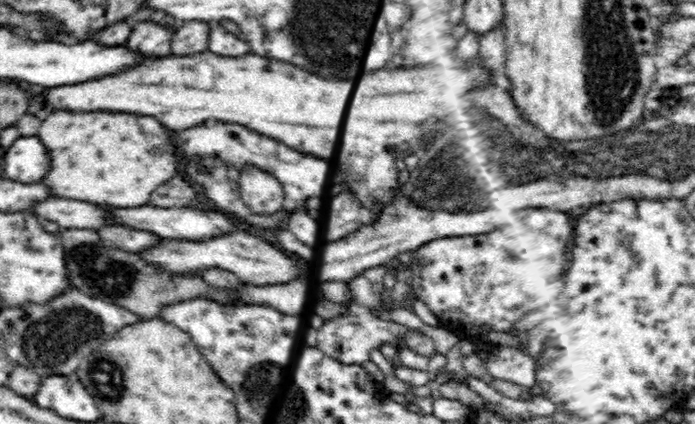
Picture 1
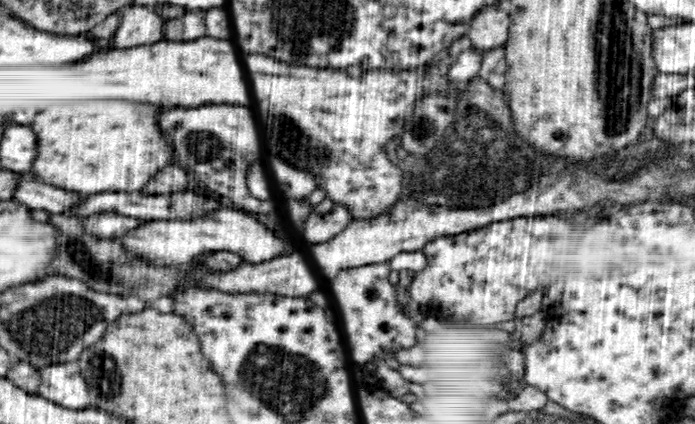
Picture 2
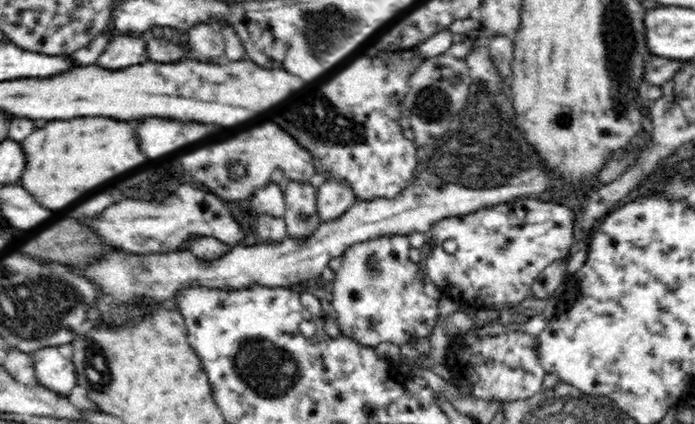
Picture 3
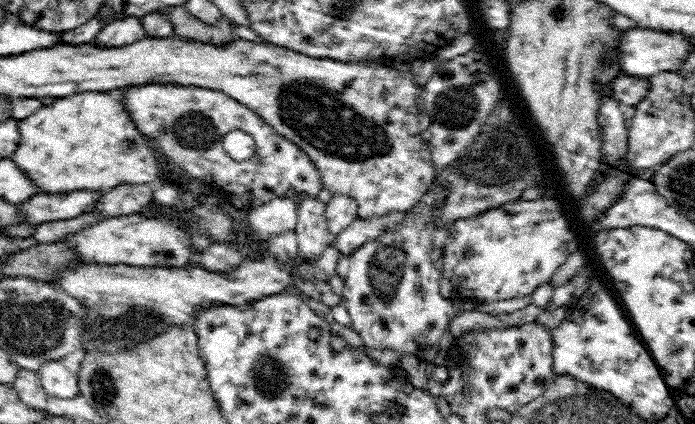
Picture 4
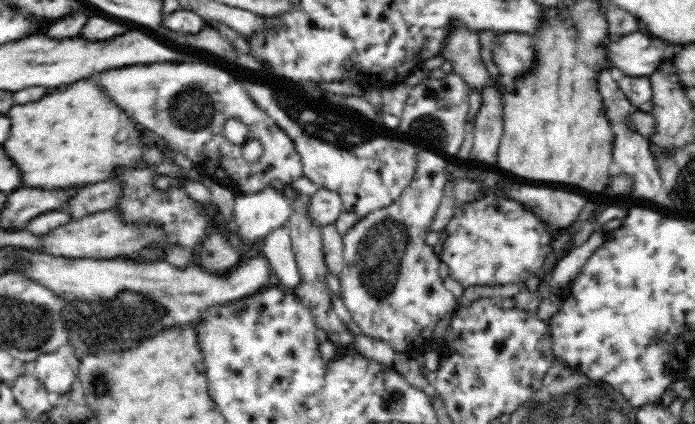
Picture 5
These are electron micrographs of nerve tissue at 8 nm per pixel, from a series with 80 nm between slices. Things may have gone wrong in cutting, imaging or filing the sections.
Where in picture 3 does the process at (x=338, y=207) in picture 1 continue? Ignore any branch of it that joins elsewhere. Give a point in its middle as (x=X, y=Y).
(x=334, y=198)

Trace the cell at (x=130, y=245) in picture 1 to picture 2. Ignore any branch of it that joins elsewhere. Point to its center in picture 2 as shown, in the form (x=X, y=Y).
(x=103, y=226)

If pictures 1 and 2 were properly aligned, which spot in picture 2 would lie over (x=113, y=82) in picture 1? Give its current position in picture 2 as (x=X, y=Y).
(x=112, y=71)

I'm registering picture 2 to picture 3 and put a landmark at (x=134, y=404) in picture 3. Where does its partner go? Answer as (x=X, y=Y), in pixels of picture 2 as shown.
(x=142, y=417)

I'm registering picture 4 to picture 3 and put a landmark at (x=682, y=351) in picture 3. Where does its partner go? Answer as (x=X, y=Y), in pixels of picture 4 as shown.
(x=668, y=364)

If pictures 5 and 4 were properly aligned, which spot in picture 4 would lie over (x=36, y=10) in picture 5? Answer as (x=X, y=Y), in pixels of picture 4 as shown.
(x=40, y=19)

